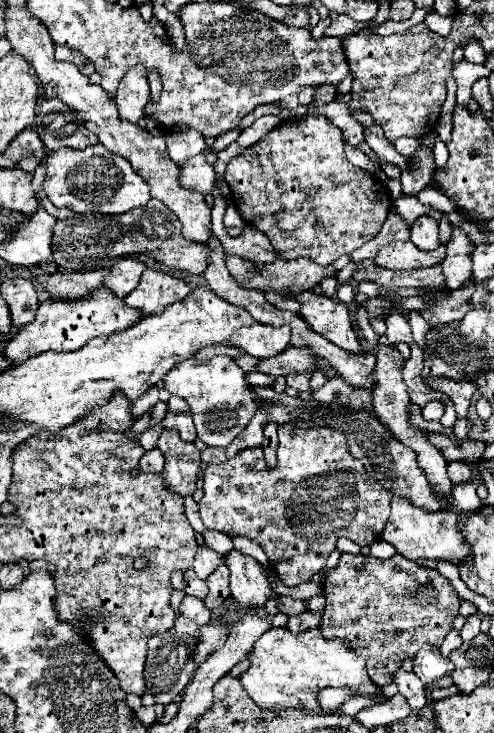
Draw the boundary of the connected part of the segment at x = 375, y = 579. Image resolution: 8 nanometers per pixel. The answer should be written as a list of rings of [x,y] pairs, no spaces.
[[[342,554],[336,568],[330,570],[328,578],[324,580],[324,594],[326,594],[326,608],[320,630],[328,640],[344,640],[352,652],[360,652],[366,658],[369,676],[380,688],[390,684],[394,672],[402,666],[406,658],[414,658],[416,652],[430,644],[440,646],[446,634],[452,628],[452,618],[458,614],[460,598],[450,584],[448,578],[440,576],[436,570],[424,568],[400,554],[392,558],[374,558],[364,554]]]

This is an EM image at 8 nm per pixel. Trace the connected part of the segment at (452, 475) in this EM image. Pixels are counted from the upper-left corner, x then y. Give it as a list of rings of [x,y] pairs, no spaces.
[[[448,462],[448,478],[452,484],[468,482],[472,476],[472,468],[466,462]]]

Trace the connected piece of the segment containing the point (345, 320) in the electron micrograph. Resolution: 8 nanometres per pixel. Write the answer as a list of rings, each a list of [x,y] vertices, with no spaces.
[[[314,290],[300,292],[296,300],[302,304],[300,316],[308,322],[308,326],[328,338],[332,344],[352,352],[352,354],[364,354],[364,348],[354,332],[350,310],[346,304],[336,302],[334,298],[328,298],[324,294],[316,294]]]

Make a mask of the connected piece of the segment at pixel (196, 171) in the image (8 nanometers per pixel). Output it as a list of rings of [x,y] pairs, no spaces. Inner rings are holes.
[[[202,154],[194,156],[192,160],[186,160],[184,164],[180,164],[182,174],[180,174],[180,184],[184,188],[196,190],[196,192],[204,192],[210,194],[214,190],[214,182],[216,182],[216,172],[214,168],[206,162],[206,158]]]

